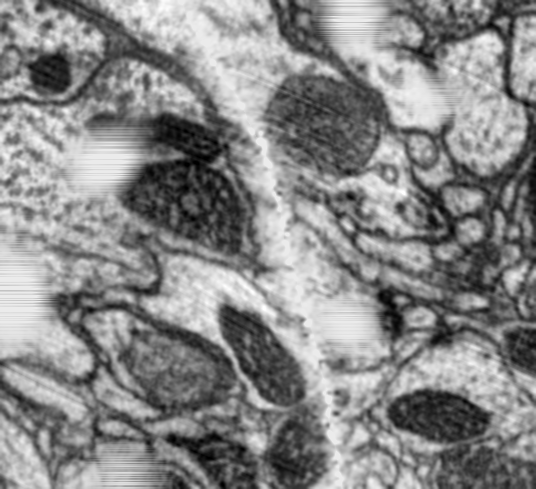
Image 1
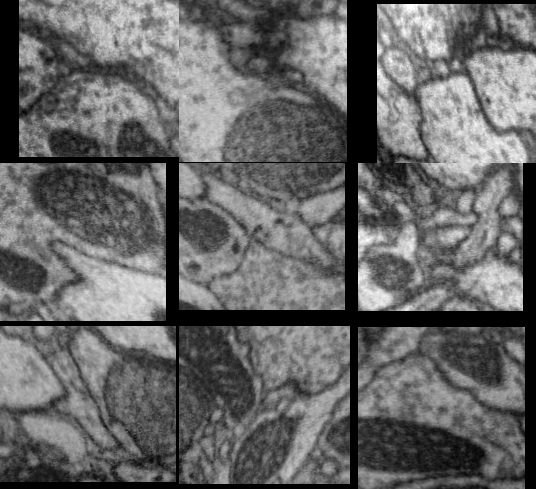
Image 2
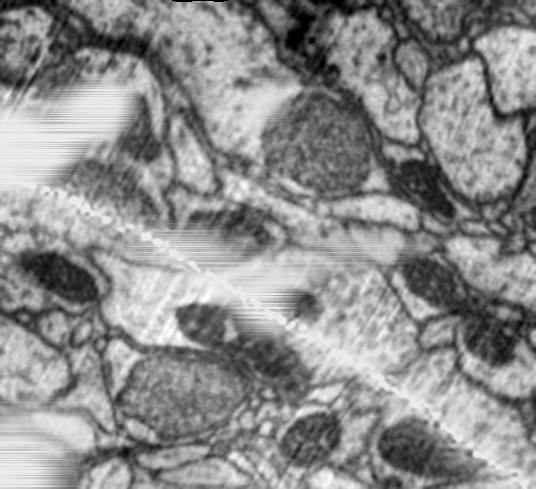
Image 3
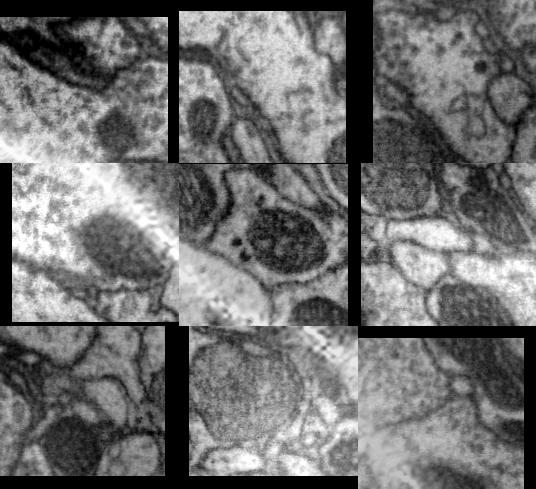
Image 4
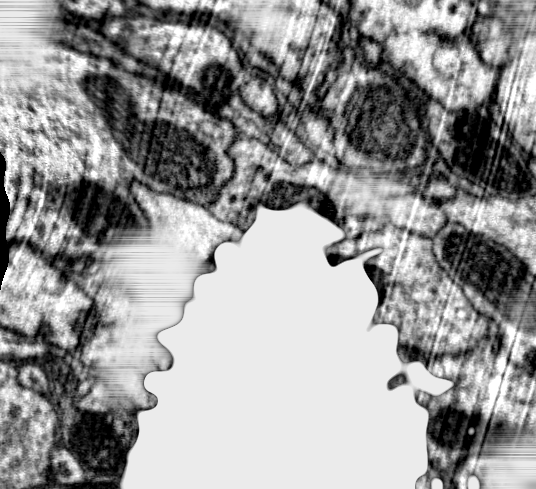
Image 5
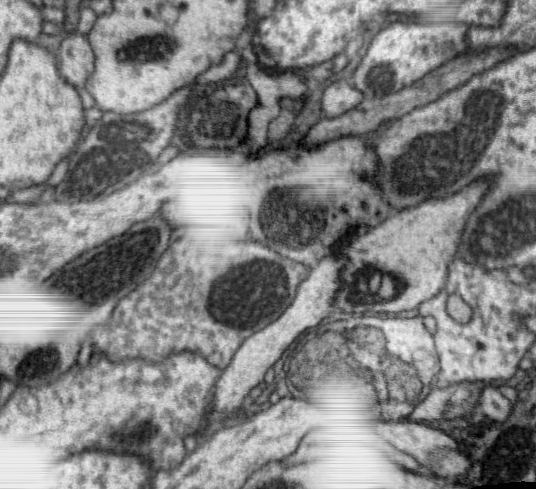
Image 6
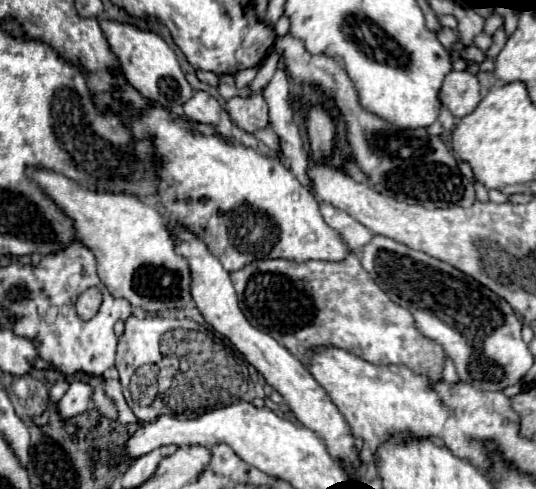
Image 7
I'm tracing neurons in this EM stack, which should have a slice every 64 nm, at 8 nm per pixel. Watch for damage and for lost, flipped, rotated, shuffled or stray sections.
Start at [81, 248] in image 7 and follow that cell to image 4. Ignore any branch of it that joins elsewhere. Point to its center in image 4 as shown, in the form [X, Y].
[115, 353]

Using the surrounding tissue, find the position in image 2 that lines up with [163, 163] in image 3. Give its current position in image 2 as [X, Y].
[135, 167]

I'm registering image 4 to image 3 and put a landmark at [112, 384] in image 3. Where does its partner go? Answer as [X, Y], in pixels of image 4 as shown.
[145, 364]

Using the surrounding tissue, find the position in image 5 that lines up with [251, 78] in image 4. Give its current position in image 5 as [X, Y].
[265, 42]

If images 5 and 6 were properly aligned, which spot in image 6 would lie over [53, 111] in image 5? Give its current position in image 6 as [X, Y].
[531, 129]

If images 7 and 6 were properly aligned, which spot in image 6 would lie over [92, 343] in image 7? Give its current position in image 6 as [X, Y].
[460, 346]

